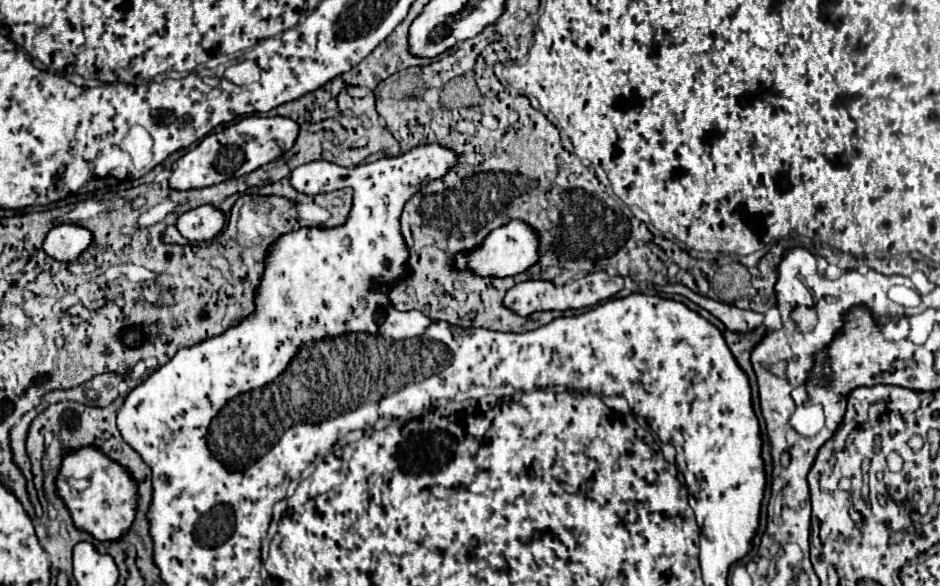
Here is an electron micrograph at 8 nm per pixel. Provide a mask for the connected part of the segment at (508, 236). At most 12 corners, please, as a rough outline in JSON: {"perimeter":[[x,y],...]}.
{"perimeter":[[513,222],[493,230],[457,268],[497,278],[537,262],[537,232]]}

